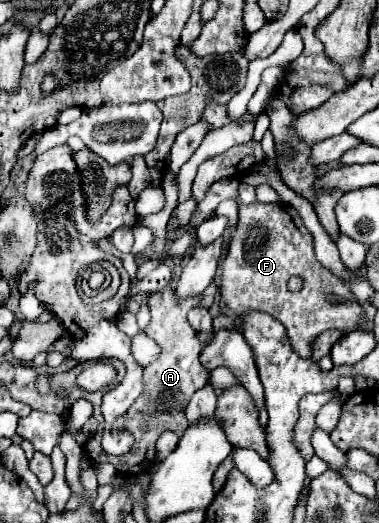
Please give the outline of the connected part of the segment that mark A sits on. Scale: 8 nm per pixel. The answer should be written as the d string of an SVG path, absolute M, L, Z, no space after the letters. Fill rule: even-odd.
M212 285L200 293L200 297L188 297L188 301L176 301L176 289L166 287L158 293L154 293L150 297L150 313L152 313L152 321L146 327L146 333L150 339L154 339L160 347L160 355L154 363L142 367L144 369L144 393L132 403L130 407L130 429L132 435L136 437L134 447L130 449L128 455L116 457L116 455L108 455L104 453L100 441L102 441L102 431L98 429L98 433L92 437L92 441L86 441L84 451L88 453L88 457L94 463L112 463L116 467L118 473L122 475L138 475L138 473L146 473L152 463L154 463L154 443L156 439L164 433L164 431L174 431L178 437L184 435L184 429L188 429L188 419L186 419L186 405L192 397L192 393L196 393L198 389L202 389L208 381L210 371L204 369L204 365L200 365L200 351L202 351L202 343L198 339L198 333L190 327L186 313L196 307L210 307L216 299L216 291L218 287Z

